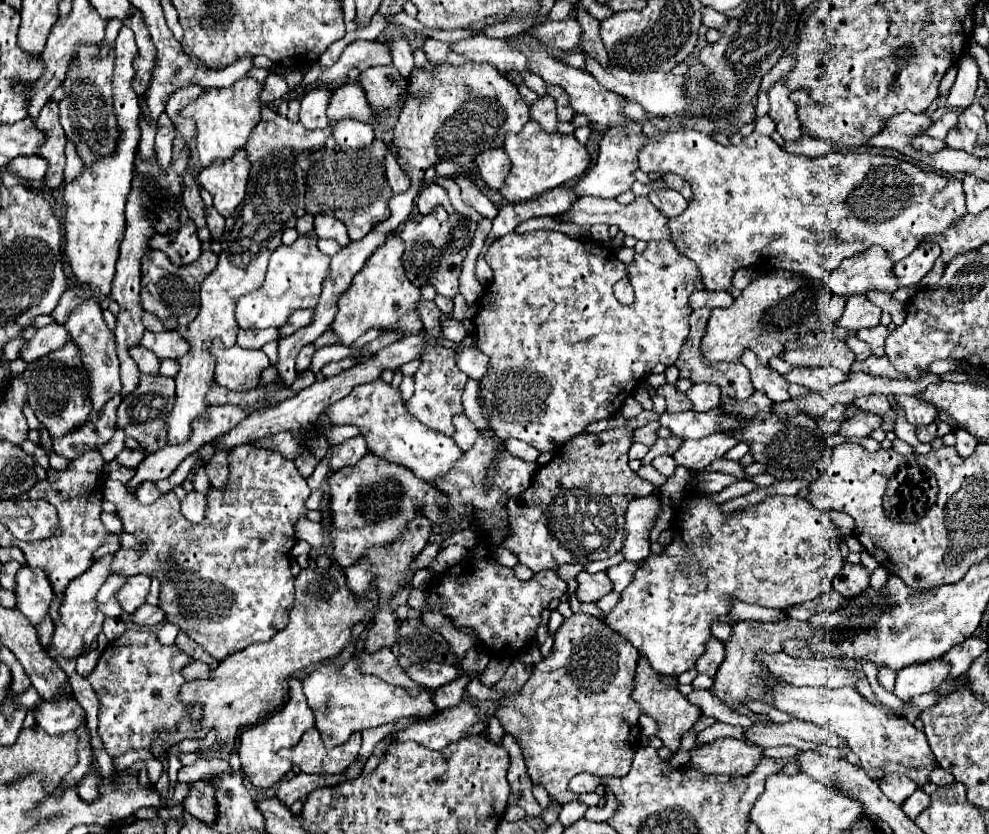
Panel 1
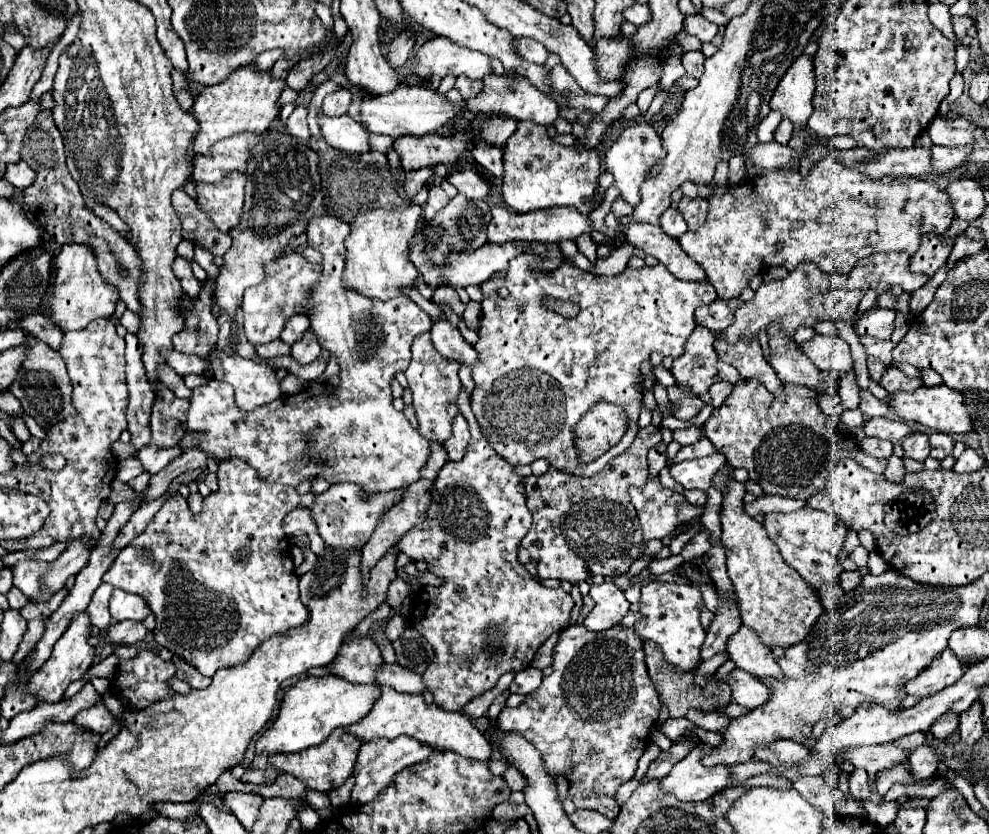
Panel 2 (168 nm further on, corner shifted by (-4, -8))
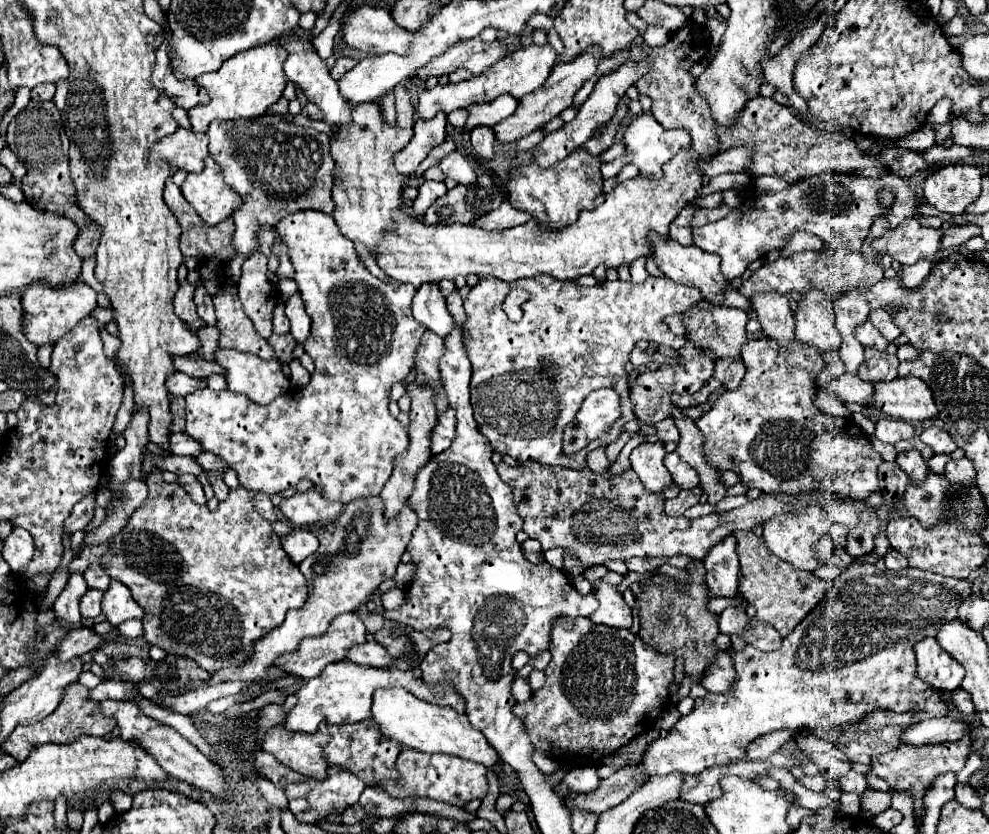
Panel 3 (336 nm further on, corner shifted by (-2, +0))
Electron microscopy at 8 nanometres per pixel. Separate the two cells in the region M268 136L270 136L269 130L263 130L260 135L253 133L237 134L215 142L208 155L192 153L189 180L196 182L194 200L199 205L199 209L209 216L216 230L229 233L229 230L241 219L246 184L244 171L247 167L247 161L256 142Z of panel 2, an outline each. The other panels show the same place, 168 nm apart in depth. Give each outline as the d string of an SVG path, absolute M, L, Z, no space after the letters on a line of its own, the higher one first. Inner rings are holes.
M263 130L260 135L237 134L215 142L208 155L192 153L189 180L218 183L231 171L244 173L252 147L268 136L270 136L269 130Z
M238 171L226 174L218 183L196 182L196 200L216 230L229 233L241 219L244 204L246 176Z

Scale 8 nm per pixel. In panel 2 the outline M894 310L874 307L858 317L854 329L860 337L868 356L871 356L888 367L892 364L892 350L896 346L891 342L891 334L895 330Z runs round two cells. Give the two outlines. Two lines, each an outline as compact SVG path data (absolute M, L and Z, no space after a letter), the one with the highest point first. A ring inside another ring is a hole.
M874 307L865 311L861 317L858 317L854 329L856 333L861 336L875 337L881 340L889 340L893 330L895 330L895 316L894 310Z
M861 336L860 344L864 346L868 356L871 356L888 367L892 364L892 350L896 346L891 340L881 340L870 336Z

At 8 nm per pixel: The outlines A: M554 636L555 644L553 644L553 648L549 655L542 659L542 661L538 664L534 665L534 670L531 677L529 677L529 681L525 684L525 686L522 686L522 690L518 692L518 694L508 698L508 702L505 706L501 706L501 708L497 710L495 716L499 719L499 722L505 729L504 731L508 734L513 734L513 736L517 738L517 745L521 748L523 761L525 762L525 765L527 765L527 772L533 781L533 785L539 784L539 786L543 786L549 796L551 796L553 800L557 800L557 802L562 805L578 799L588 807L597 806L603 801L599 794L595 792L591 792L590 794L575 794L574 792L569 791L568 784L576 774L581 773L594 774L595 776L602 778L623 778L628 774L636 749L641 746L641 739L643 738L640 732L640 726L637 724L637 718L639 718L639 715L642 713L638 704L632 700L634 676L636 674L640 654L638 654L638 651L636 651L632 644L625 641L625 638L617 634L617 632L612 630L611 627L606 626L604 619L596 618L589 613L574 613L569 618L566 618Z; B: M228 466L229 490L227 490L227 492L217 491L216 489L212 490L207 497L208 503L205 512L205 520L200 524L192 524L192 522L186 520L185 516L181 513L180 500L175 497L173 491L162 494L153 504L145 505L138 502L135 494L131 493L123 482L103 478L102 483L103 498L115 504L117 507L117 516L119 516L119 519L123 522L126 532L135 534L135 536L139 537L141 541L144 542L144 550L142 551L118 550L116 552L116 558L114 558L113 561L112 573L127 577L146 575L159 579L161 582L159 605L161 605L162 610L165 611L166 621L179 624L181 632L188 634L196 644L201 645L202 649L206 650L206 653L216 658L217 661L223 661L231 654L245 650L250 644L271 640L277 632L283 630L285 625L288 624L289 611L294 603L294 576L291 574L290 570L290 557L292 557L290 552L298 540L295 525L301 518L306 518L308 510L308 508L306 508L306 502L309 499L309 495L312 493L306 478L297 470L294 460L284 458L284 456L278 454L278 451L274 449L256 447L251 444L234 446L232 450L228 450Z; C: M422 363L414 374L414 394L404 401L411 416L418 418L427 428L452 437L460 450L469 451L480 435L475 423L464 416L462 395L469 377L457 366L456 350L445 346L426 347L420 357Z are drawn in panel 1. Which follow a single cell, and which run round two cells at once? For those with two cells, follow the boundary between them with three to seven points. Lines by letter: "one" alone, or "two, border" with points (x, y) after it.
A: one
B: one
C: two, border (463, 415), (457, 414), (452, 419), (452, 424), (455, 428), (452, 437)

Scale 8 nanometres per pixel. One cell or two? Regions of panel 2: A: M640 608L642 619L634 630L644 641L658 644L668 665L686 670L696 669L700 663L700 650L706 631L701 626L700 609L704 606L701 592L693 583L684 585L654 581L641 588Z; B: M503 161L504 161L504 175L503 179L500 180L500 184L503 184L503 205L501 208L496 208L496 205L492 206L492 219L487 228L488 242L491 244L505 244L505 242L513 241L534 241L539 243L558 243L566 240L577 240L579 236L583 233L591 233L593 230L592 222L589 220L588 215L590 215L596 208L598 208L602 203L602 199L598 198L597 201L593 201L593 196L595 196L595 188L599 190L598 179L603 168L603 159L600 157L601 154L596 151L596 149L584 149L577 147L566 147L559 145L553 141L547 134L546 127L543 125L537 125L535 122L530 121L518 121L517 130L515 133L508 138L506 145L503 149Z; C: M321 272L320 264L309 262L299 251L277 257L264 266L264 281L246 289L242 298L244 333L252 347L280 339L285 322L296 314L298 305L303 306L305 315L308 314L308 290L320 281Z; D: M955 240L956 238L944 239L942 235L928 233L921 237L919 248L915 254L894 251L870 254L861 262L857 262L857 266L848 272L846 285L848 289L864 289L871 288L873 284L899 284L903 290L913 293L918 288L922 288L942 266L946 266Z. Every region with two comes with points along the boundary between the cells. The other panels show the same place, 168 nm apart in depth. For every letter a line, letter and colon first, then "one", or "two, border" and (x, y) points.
A: one
B: two, border (502, 205), (509, 206), (516, 212), (570, 205), (587, 216)
C: one
D: two, border (911, 255), (909, 258), (909, 268), (913, 272), (923, 273), (930, 278)

